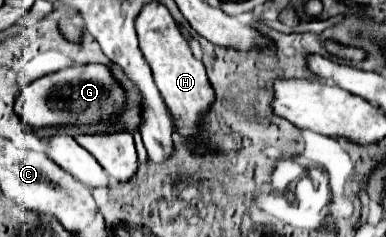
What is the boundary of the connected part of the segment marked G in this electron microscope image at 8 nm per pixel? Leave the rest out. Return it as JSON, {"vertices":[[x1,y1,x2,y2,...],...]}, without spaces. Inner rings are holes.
{"vertices":[[90,64,58,70,30,82,16,98,16,112,34,130,50,126,82,126,102,132,118,122,118,118,126,110,126,104,128,96,114,78,112,70,104,64]]}

